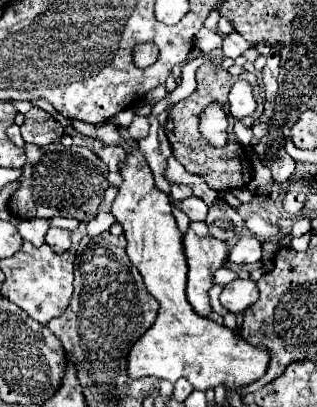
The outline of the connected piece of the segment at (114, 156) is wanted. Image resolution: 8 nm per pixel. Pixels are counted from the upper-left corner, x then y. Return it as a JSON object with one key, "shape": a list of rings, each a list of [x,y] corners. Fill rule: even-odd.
{"shape":[[[93,141],[93,151],[95,151],[95,155],[107,165],[107,169],[109,169],[109,183],[111,183],[113,187],[117,187],[117,183],[121,181],[119,165],[121,165],[123,159],[127,157],[125,149],[123,149],[123,147],[109,147],[109,145],[103,145],[101,141]]]}

